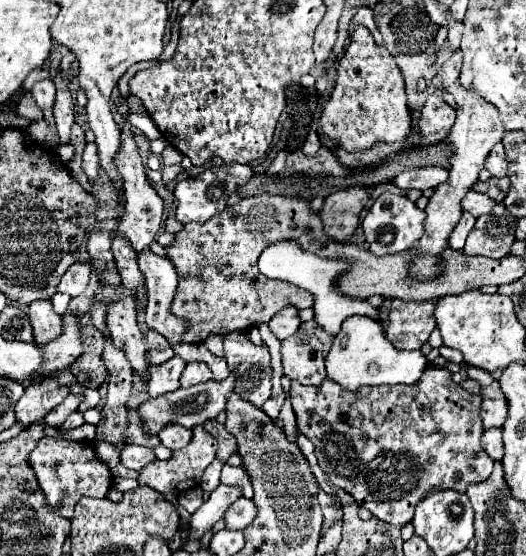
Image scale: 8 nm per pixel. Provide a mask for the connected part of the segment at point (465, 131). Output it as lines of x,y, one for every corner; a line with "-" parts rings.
455,51
433,77
433,85
437,85
439,89
449,91
455,97
455,101
457,101
457,121
455,121
451,133
447,135
447,139
451,141
455,153
453,153
453,157
449,161
451,163
449,179
435,189
435,195
429,199
429,205
425,209
425,213
427,213
425,235
421,237
419,247
417,247
421,257
415,259
413,267
411,267
413,275
417,275
419,279
433,279
435,275
439,275
439,269
441,269
439,253
443,249
447,249
447,237
451,235
451,231
455,229
457,221
461,219
461,199
471,189
471,185
477,181
479,171
483,169
483,163
485,163
491,147
495,143
499,143
503,139
503,135
505,135
505,129
503,129
503,123
501,123
497,107
487,103
481,95
471,93
471,91
461,87
461,83
459,83
461,63
463,63
463,53

